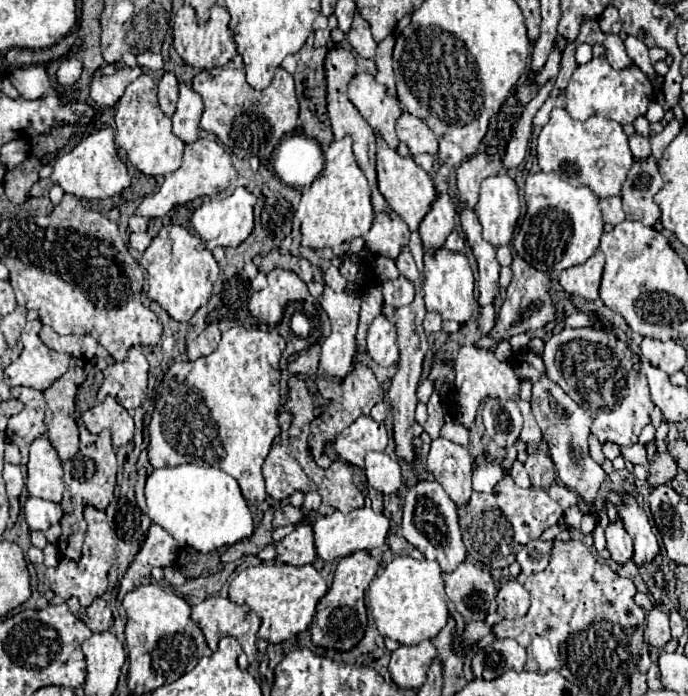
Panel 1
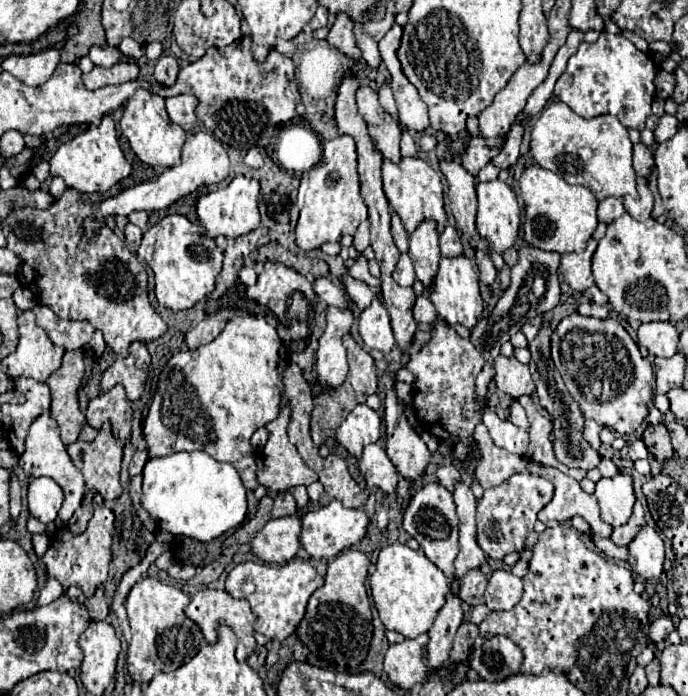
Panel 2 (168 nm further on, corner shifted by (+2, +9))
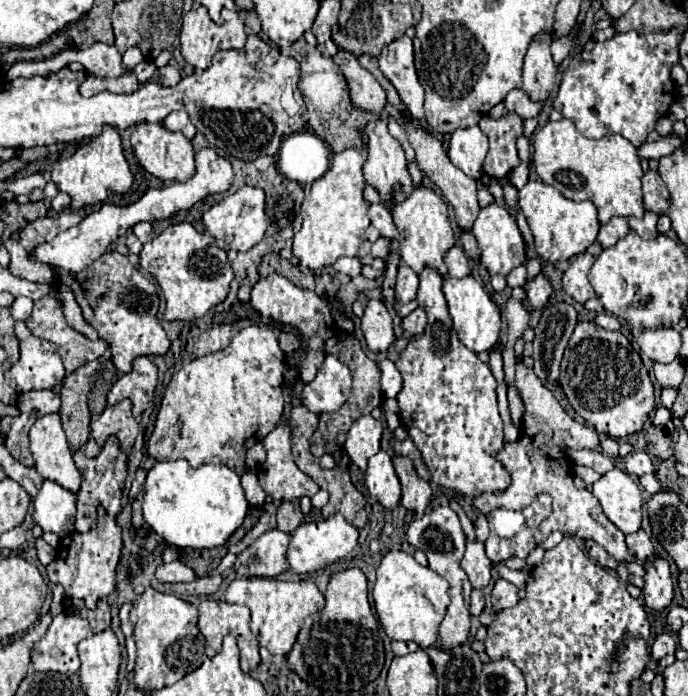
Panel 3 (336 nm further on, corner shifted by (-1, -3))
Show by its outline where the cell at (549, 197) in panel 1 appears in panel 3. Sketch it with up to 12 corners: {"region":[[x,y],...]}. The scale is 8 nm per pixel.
{"region":[[535,180],[519,206],[543,260],[585,252],[597,208]]}

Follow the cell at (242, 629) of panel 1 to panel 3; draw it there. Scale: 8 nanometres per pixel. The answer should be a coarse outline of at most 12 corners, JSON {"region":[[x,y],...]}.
{"region":[[203,600],[199,630],[219,652],[225,634],[237,638],[253,670],[259,644],[249,630],[249,608]]}

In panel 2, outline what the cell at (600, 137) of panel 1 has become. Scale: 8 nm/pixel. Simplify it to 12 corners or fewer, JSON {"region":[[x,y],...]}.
{"region":[[552,102],[532,158],[598,200],[636,196],[632,142],[616,116]]}

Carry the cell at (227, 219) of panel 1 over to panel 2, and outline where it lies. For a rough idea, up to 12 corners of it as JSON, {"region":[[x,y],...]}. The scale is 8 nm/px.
{"region":[[236,174],[196,204],[210,238],[260,224],[258,180]]}

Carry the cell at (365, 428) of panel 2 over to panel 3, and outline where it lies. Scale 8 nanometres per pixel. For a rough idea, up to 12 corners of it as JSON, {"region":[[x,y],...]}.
{"region":[[361,416],[347,432],[345,450],[367,470],[379,452],[383,426]]}

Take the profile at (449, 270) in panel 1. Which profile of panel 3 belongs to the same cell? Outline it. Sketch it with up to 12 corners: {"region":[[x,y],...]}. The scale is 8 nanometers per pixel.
{"region":[[473,276],[445,278],[459,340],[473,352],[499,338],[501,312]]}

